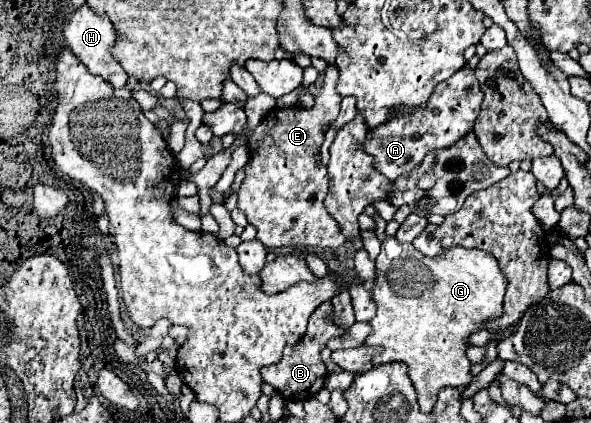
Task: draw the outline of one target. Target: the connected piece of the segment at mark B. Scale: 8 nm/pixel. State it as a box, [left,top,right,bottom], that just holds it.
[261,301,344,401]

